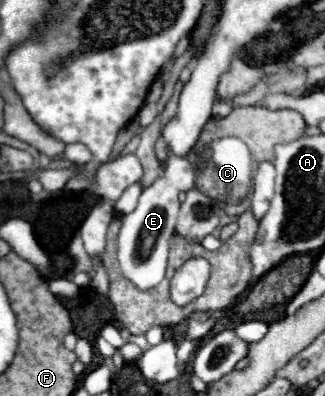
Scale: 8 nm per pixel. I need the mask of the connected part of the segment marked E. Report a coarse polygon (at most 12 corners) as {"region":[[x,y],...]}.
{"region":[[189,160],[165,174],[121,218],[121,272],[147,290],[165,278],[179,192],[195,186]]}

